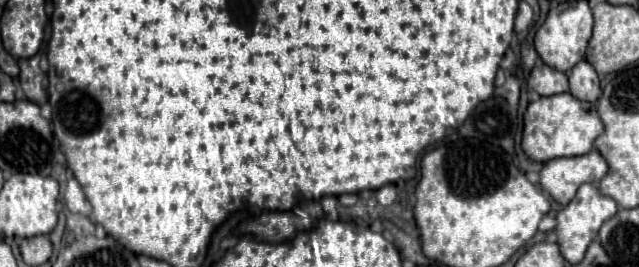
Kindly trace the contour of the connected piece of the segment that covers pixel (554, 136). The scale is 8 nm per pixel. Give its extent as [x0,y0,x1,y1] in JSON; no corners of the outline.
[522,93,604,161]

